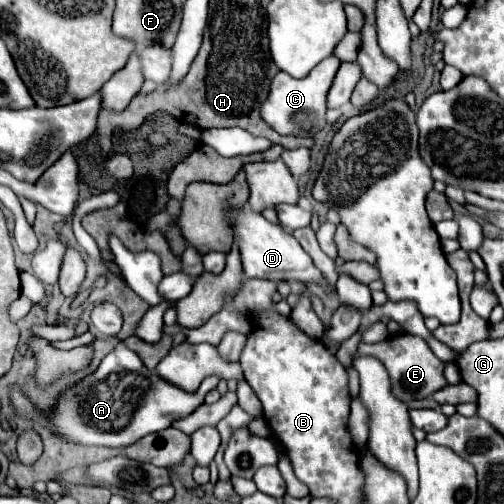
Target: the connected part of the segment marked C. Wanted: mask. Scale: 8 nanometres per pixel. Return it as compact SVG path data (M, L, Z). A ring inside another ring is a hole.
M337 56L325 58L321 64L317 64L305 78L293 78L289 74L279 72L271 82L271 92L265 104L261 106L263 120L279 134L289 136L313 136L315 132L323 130L327 126L325 114L327 114L327 92L333 84L333 78L339 70L341 62Z

